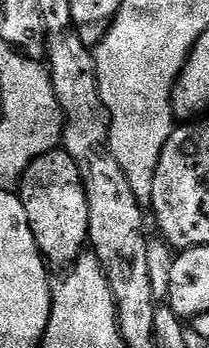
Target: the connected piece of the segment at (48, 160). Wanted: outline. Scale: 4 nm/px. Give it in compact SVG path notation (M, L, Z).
M61 148L49 150L47 154L40 156L24 172L20 183L20 197L24 212L28 212L28 224L32 228L38 251L47 263L54 265L55 262L61 268L66 268L77 262L88 242L88 196L84 192L82 177L72 156L68 156Z

